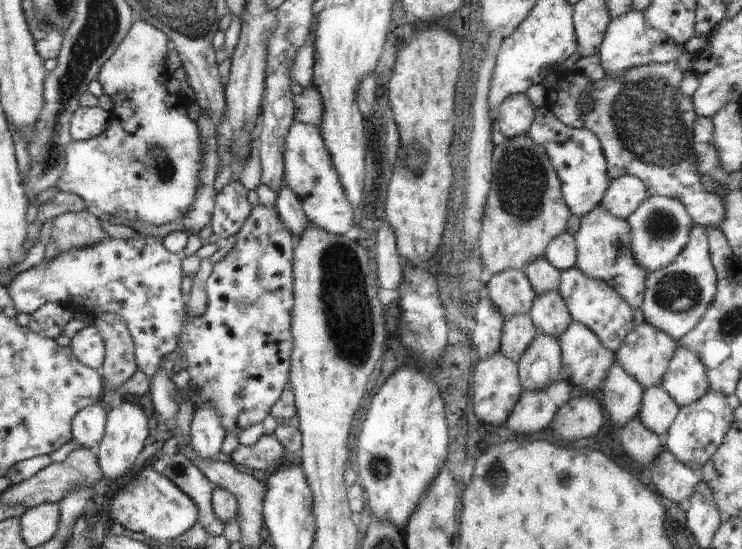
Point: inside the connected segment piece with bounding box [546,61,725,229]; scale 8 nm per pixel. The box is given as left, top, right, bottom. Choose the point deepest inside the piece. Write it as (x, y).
(644, 124)

